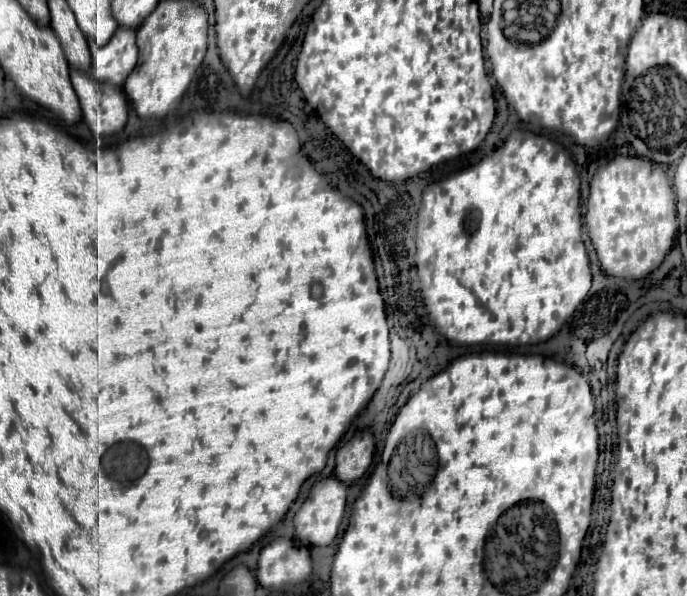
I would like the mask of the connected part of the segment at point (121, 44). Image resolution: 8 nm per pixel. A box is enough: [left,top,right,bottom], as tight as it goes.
[90,27,138,87]

